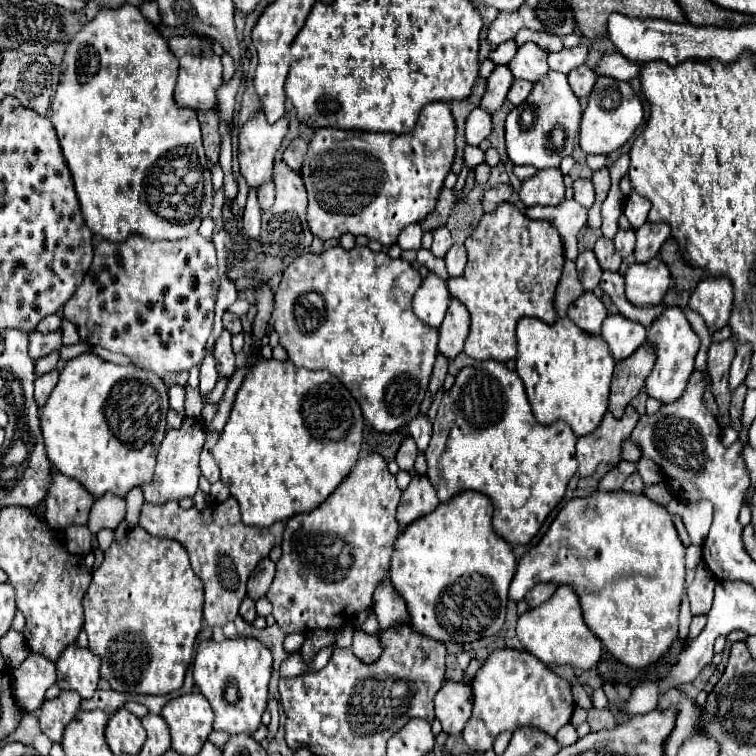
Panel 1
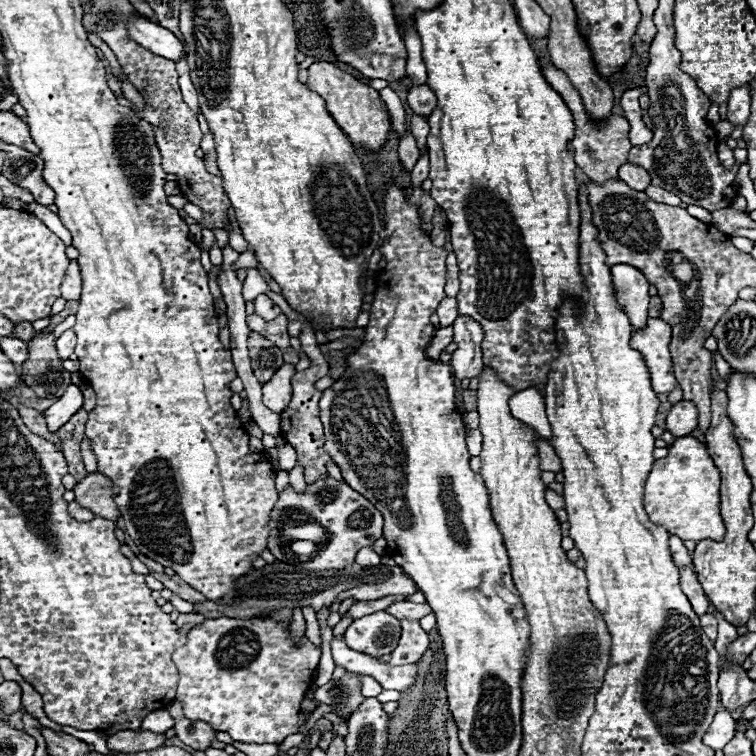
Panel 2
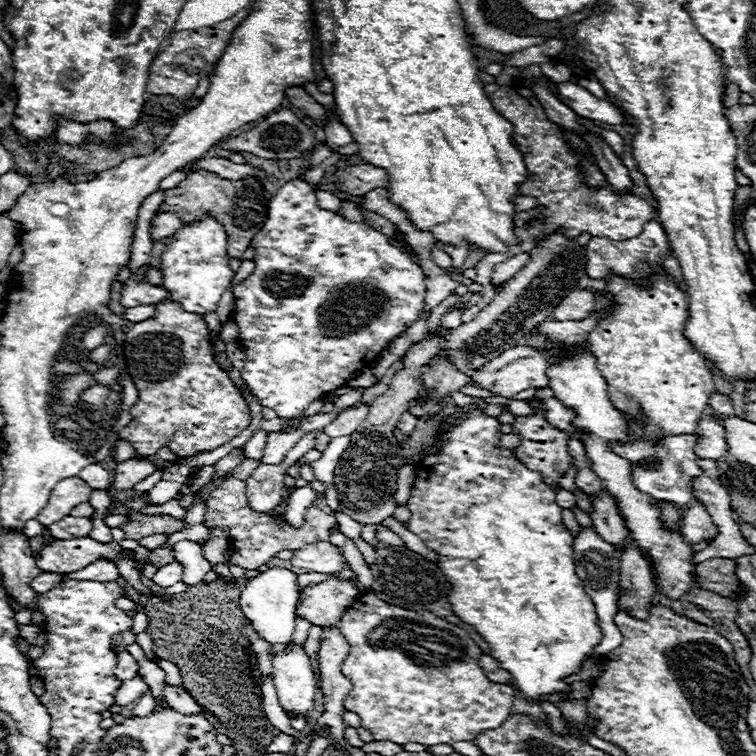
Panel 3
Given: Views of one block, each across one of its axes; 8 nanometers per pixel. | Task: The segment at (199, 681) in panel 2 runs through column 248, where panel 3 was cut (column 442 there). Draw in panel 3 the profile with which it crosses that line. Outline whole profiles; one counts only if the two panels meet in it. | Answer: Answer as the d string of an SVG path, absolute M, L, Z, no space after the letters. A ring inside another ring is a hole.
M362 594L352 602L352 606L346 610L344 618L340 620L340 632L344 634L344 638L350 646L350 652L348 652L346 660L342 662L342 674L352 682L352 690L348 692L348 696L344 700L344 708L360 716L362 726L372 732L374 740L390 740L390 742L396 742L396 744L418 742L418 744L424 744L424 746L454 744L454 742L462 742L462 740L472 742L472 740L476 740L476 736L480 736L480 732L500 726L510 716L510 708L512 708L512 700L514 700L514 688L508 688L506 684L490 682L486 678L486 674L482 672L482 668L478 666L480 648L474 644L474 640L468 636L468 632L450 624L450 622L446 622L444 618L438 618L436 614L432 614L428 610L404 610L400 606L392 606L384 600L380 600L376 594Z

